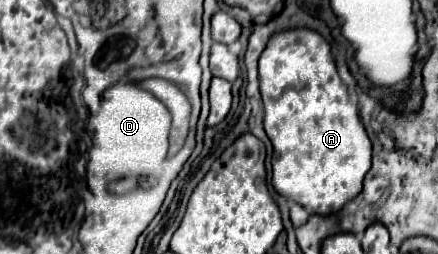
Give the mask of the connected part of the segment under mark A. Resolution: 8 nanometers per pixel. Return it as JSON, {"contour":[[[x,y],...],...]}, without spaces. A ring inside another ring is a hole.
{"contour":[[[311,28],[275,32],[259,58],[259,80],[265,104],[265,132],[273,144],[275,190],[295,198],[313,214],[337,212],[363,188],[363,178],[371,168],[371,140],[359,120],[359,106],[351,102],[349,88],[337,74],[329,42]]]}

